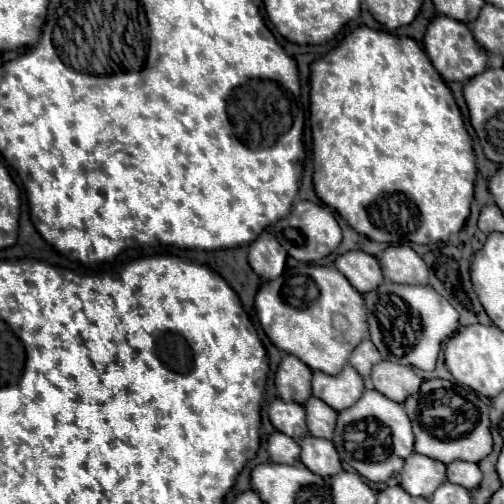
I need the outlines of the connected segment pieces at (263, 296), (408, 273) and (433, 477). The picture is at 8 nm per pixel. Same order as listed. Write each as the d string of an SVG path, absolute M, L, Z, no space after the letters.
M298 264L288 268L280 278L262 284L254 308L258 322L276 348L330 376L340 372L360 340L368 338L364 300L334 266Z
M388 246L380 256L382 272L396 284L426 284L428 268L410 246Z
M412 454L400 472L400 486L410 496L420 498L430 498L444 480L446 480L446 466L422 454Z

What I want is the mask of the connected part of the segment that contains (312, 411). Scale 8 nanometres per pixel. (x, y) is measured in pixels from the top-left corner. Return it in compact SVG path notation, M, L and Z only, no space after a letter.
M314 396L308 398L304 408L306 408L306 424L310 434L316 438L332 440L334 426L336 426L336 412L320 398L314 398Z

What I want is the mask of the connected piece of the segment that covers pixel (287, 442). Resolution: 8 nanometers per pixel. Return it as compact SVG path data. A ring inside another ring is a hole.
M274 432L268 438L268 454L272 462L296 464L300 460L300 446L286 434Z

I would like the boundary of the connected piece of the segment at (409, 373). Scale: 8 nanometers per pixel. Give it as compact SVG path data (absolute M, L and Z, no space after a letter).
M388 360L378 362L372 368L372 382L374 388L394 402L404 402L408 396L420 390L422 378L410 366L392 364Z

